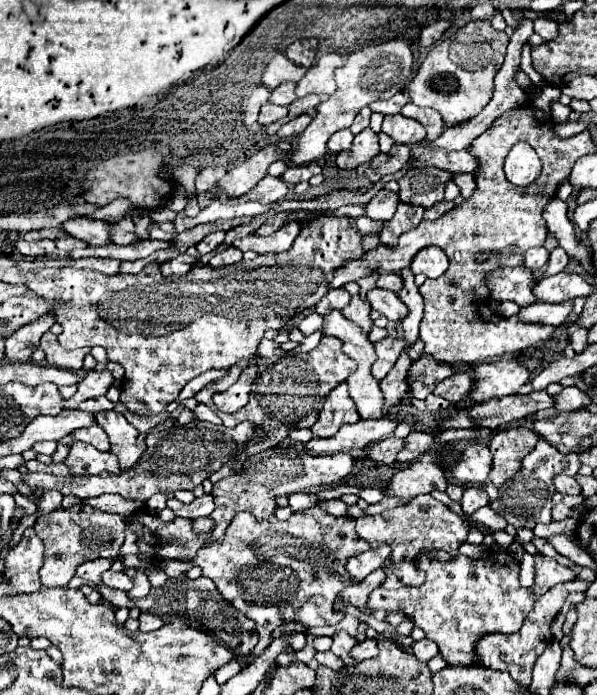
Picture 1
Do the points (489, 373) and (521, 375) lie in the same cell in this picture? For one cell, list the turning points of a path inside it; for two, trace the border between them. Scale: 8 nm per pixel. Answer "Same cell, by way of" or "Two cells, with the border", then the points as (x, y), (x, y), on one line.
Same cell, by way of (505, 377)

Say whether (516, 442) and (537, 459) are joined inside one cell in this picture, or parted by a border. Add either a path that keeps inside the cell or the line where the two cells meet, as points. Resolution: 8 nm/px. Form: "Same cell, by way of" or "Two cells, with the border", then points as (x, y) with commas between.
Two cells, with the border (499, 489), (504, 484), (506, 484), (507, 481), (513, 479), (515, 473), (521, 469), (522, 460), (536, 447), (539, 437)

